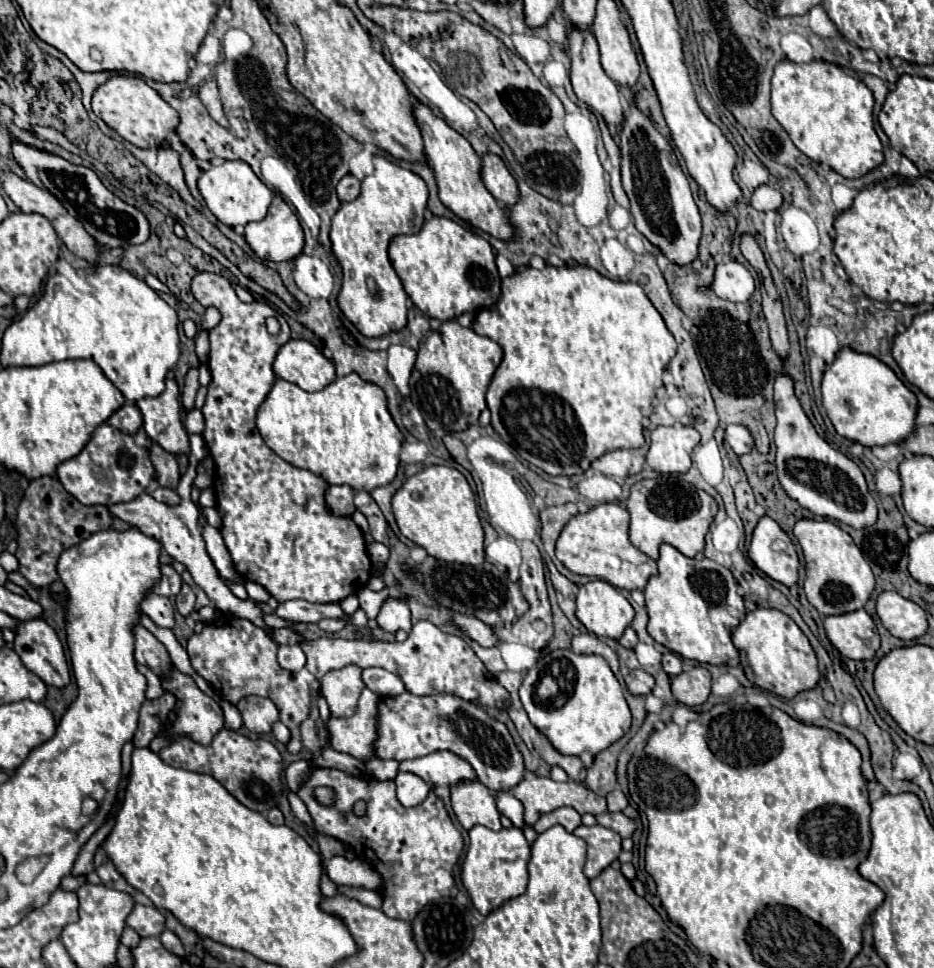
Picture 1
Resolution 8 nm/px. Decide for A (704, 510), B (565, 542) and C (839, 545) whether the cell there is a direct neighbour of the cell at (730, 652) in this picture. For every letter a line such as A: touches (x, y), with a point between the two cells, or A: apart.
A: touches (677, 550)
B: touches (652, 576)
C: apart

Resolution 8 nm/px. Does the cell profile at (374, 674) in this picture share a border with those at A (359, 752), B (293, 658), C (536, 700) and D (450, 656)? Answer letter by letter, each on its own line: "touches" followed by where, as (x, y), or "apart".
A: touches (372, 691)
B: apart
C: apart
D: touches (389, 672)

